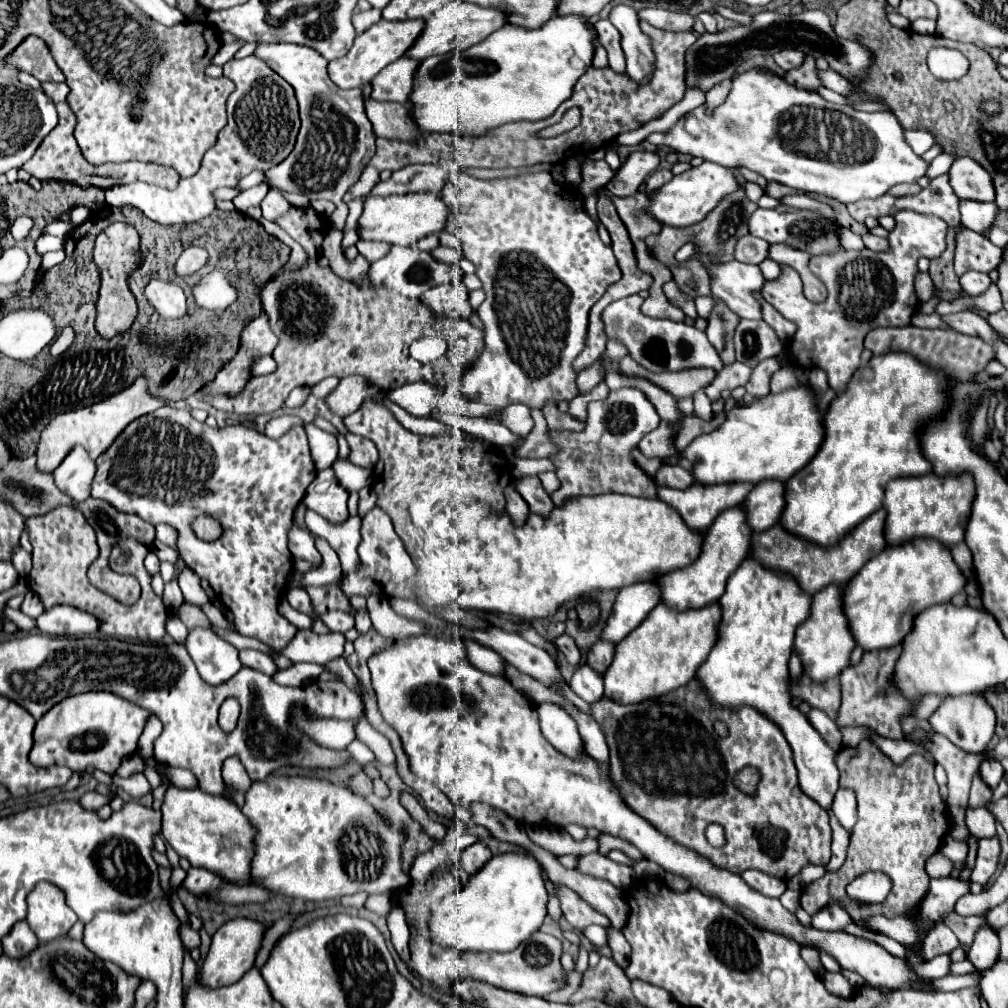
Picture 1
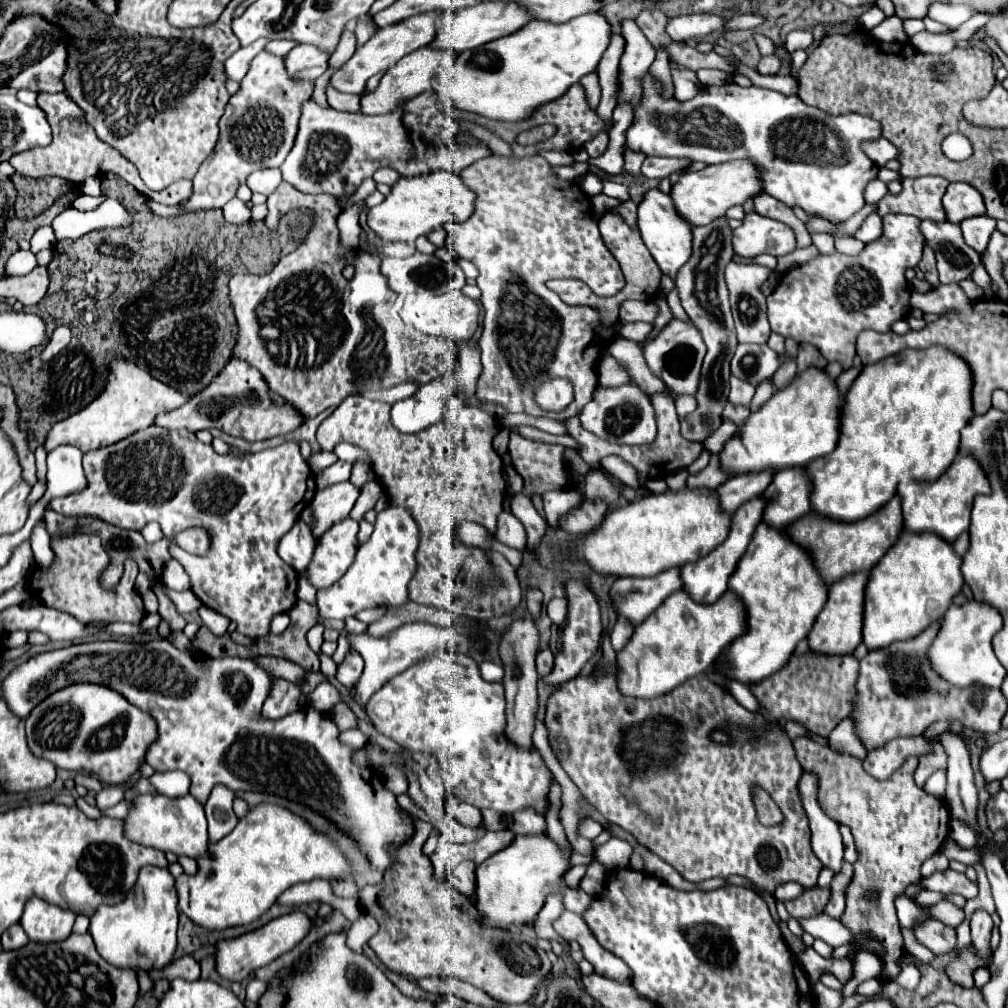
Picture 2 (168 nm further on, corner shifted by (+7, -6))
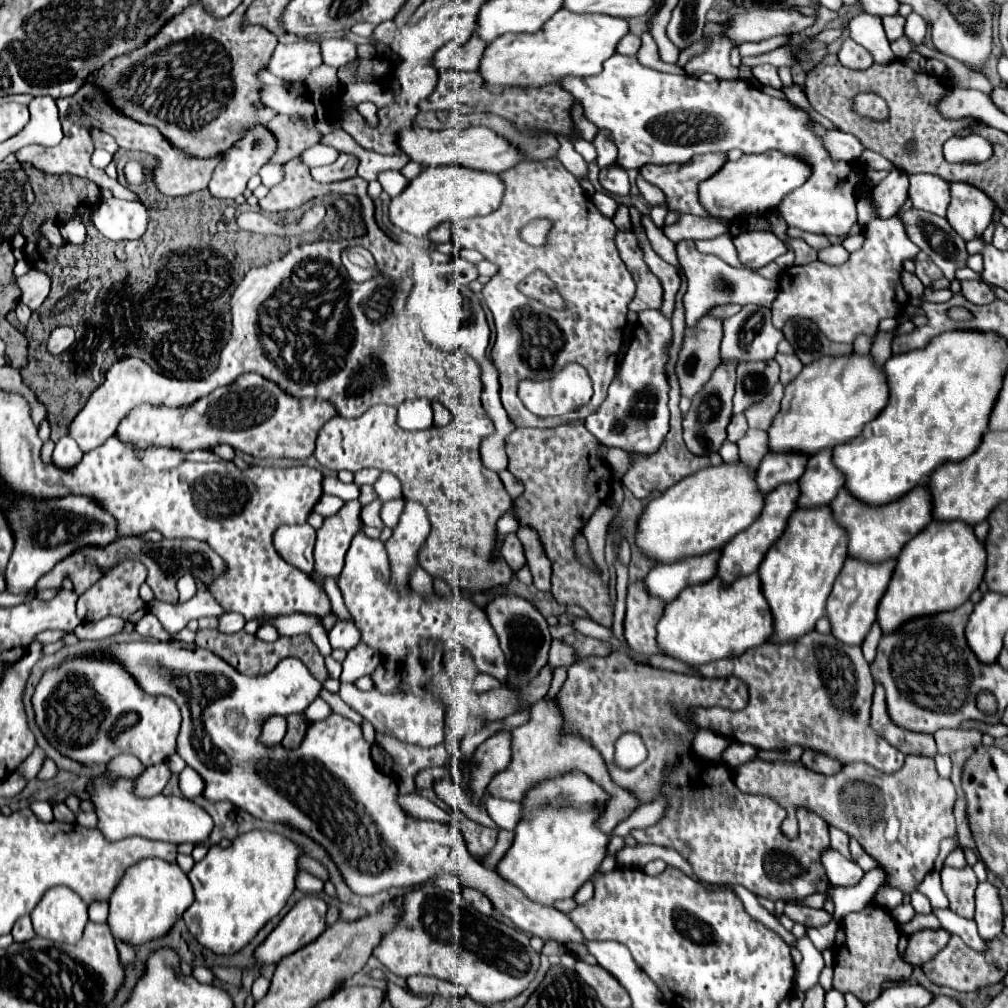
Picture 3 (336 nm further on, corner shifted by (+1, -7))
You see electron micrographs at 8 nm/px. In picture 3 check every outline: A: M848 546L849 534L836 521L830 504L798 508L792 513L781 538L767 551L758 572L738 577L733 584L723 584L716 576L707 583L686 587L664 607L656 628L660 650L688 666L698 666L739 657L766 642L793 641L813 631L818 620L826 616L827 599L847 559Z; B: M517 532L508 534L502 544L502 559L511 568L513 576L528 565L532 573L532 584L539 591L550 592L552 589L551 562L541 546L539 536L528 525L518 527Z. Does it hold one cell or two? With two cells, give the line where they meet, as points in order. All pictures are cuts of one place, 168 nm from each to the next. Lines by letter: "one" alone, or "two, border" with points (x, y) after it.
A: two, border (758, 571), (762, 594), (769, 605), (773, 619), (773, 633), (767, 639), (768, 641)
B: two, border (516, 533), (516, 537), (523, 548), (526, 563)

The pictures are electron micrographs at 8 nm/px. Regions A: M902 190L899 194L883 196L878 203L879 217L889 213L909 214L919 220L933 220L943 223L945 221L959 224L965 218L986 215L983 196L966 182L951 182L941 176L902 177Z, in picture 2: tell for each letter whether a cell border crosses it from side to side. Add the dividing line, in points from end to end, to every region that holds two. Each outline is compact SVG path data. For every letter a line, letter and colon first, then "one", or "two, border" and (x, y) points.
A: two, border (949, 183), (941, 198), (947, 220)

